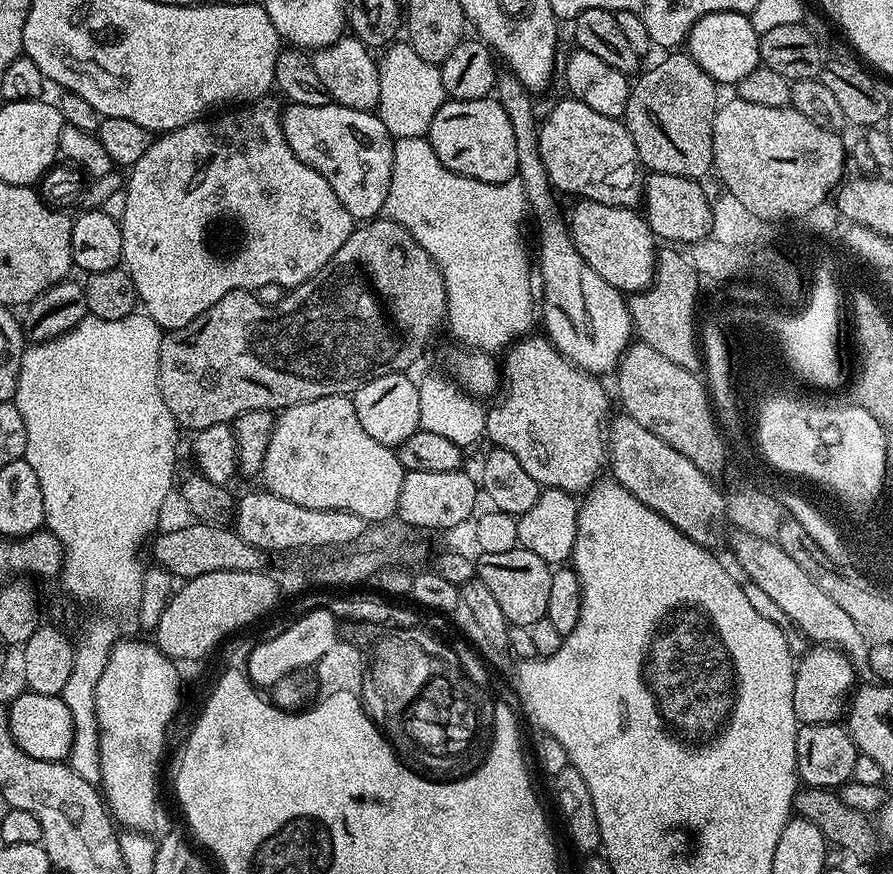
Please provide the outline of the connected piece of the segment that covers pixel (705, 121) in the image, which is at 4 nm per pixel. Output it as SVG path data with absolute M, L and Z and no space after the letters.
M676 50L665 56L668 57L658 61L649 72L641 71L635 77L622 123L638 150L641 165L649 173L674 174L678 178L690 178L700 182L707 172L713 171L712 123L718 107L718 85L710 78L710 74L706 74L706 70L702 70L702 66L698 66L698 62L694 62L694 58L689 56L687 51Z

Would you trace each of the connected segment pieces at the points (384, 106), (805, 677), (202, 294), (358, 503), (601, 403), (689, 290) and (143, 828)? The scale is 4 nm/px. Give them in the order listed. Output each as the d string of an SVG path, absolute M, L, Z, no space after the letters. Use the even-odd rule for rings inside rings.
M407 41L390 44L379 59L379 102L377 111L387 132L393 139L425 137L434 115L445 102L439 67L418 57Z
M831 646L809 647L808 651L799 657L796 664L794 714L797 721L800 724L837 723L845 715L846 705L857 683L856 676L858 676L857 669L853 668L845 652ZM804 696L808 699L805 704Z
M272 99L253 100L251 104L225 111L228 112L225 116L201 118L173 132L157 135L150 150L146 150L146 154L142 154L142 158L131 165L129 172L132 173L127 173L126 187L123 189L126 194L126 210L118 217L122 230L122 267L134 282L139 307L162 330L181 328L186 326L186 322L194 322L198 314L206 314L206 310L210 310L210 306L214 306L214 302L218 302L218 298L222 298L226 292L261 290L260 288L268 288L271 284L277 284L280 290L294 289L318 274L318 270L322 270L322 266L326 266L326 262L330 262L330 258L334 258L334 254L342 250L342 242L350 238L354 227L352 215L346 210L346 206L342 206L342 202L338 202L338 194L330 190L330 182L326 182L326 178L322 178L318 170L303 164L294 150L290 150L282 134L281 101Z
M345 394L295 404L275 417L270 446L266 446L262 481L263 487L278 494L278 498L298 502L298 506L310 506L310 510L350 510L369 522L388 522L396 516L404 474L399 455L366 434L362 422L358 422L358 414L354 414L351 395Z
M529 334L523 337L519 342L513 343L503 353L503 356L502 387L495 397L494 403L496 405L493 408L489 407L484 417L484 431L487 439L492 439L491 443L495 447L510 450L510 454L514 454L514 458L518 458L518 463L526 470L526 474L530 474L530 478L534 478L534 482L538 482L541 489L557 488L573 494L587 493L588 489L601 479L602 473L600 471L603 468L605 471L606 468L606 425L610 420L610 411L608 412L608 392L604 389L603 382L600 381L603 379L599 375L582 370L578 365L569 362L543 334Z
M664 246L656 254L656 273L643 292L627 297L628 309L639 343L658 350L670 362L686 370L699 373L702 368L701 349L698 347L698 315L696 299L700 296L702 277L682 258L676 246Z
M124 638L113 646L106 669L95 687L95 714L100 730L100 786L115 821L134 832L156 834L161 831L156 821L158 772L166 734L180 706L180 690L184 688L175 666L175 661L155 643Z

